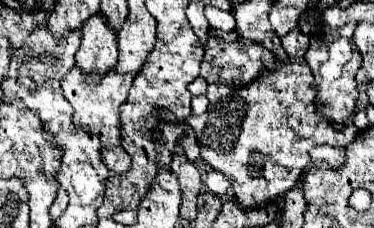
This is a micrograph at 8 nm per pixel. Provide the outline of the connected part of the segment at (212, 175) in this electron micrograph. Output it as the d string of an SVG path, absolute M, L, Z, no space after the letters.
M210 170L210 172L206 174L206 180L204 180L204 182L206 182L208 190L210 190L212 194L216 194L216 196L224 196L226 190L228 190L228 186L230 186L228 178L226 178L224 174L216 172L216 170Z

